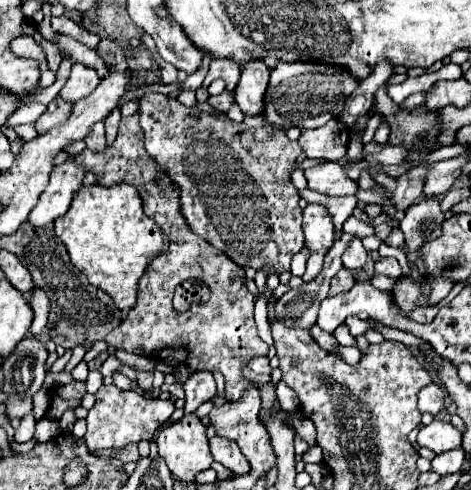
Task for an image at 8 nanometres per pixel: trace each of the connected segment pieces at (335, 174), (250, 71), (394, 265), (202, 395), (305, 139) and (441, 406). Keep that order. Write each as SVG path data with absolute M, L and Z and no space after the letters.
M325 163L321 167L311 167L305 169L305 179L309 189L341 197L341 195L355 195L357 193L357 183L347 177L345 169L339 163Z
M261 59L247 61L247 67L241 69L241 79L235 87L235 101L239 103L245 115L261 113L263 93L269 83L269 71Z
M381 257L374 263L376 273L385 274L392 277L401 276L401 267L398 261L392 257Z
M195 371L185 383L185 413L193 413L201 403L215 397L215 379L211 371Z
M331 119L329 123L325 123L323 127L317 127L317 129L301 129L299 145L309 159L321 157L327 161L339 161L347 151L347 127L339 119Z
M431 383L423 387L423 391L419 391L421 413L431 413L433 417L437 417L441 411L445 411L445 407L447 407L447 391L441 385Z

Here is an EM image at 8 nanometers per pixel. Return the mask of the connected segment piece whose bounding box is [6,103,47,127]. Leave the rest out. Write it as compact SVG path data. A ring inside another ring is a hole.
M31 103L20 106L6 121L6 125L14 127L15 125L34 123L45 111L47 106L40 103Z

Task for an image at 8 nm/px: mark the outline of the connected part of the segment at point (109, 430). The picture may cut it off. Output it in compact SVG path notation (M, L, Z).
M103 385L97 393L97 403L91 407L87 415L87 433L85 433L85 443L89 451L95 449L121 449L127 443L139 443L141 439L151 439L155 429L159 427L161 421L169 419L171 413L175 411L173 401L169 399L159 399L159 397L143 397L137 391L123 391L115 385Z

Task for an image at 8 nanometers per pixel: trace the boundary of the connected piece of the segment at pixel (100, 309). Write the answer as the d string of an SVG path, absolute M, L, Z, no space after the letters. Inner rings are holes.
M25 221L19 227L19 233L3 237L3 249L13 251L21 259L39 287L47 287L47 295L51 295L51 315L47 329L57 345L65 349L75 345L91 347L95 341L103 341L105 335L121 323L121 309L115 307L113 299L105 291L93 287L87 277L69 261L65 247L53 233L53 227L33 227L29 221ZM41 235L47 235L47 239L41 239Z

